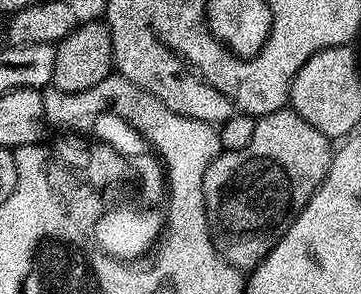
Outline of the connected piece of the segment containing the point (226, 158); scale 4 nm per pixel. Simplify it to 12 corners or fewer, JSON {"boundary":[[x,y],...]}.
{"boundary":[[282,109],[201,178],[218,256],[260,265],[327,177],[329,136]]}

